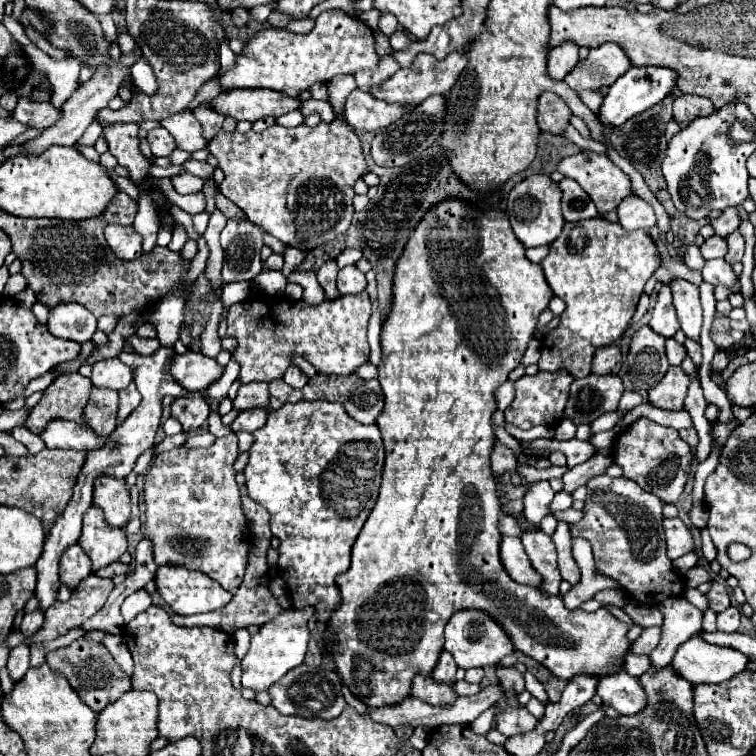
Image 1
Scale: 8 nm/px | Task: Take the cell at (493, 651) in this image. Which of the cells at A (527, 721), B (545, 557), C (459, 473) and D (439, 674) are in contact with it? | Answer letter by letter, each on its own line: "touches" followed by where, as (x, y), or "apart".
A: apart
B: apart
C: touches (491, 618)
D: touches (452, 657)

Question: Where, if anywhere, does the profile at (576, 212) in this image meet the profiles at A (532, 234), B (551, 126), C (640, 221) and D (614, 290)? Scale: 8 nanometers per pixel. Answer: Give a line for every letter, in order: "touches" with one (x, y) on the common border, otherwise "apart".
A: touches (560, 202)
B: apart
C: apart
D: touches (581, 220)

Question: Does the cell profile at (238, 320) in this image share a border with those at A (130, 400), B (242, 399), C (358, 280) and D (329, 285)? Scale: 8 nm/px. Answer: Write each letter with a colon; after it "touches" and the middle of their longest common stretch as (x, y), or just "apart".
A: apart
B: touches (256, 381)
C: touches (353, 294)
D: touches (333, 299)

